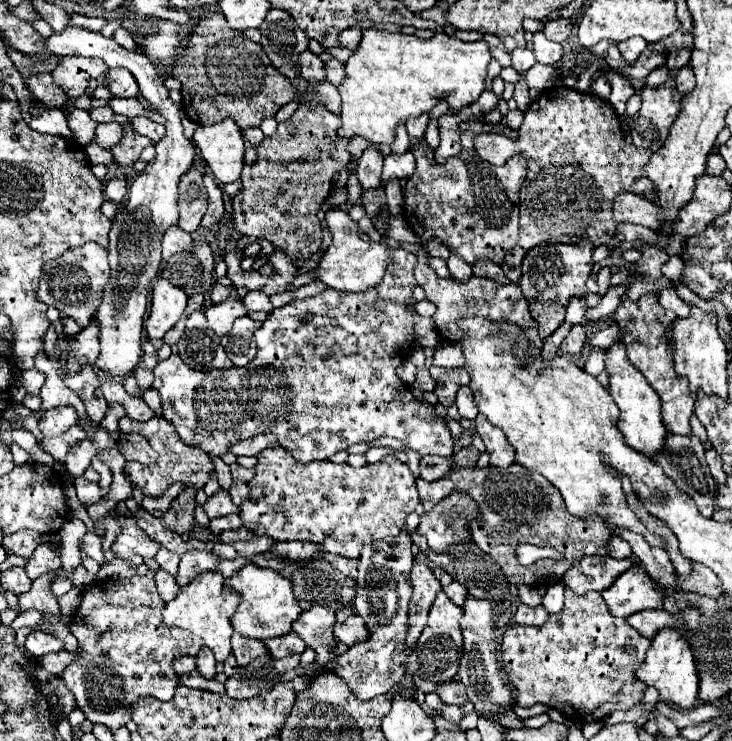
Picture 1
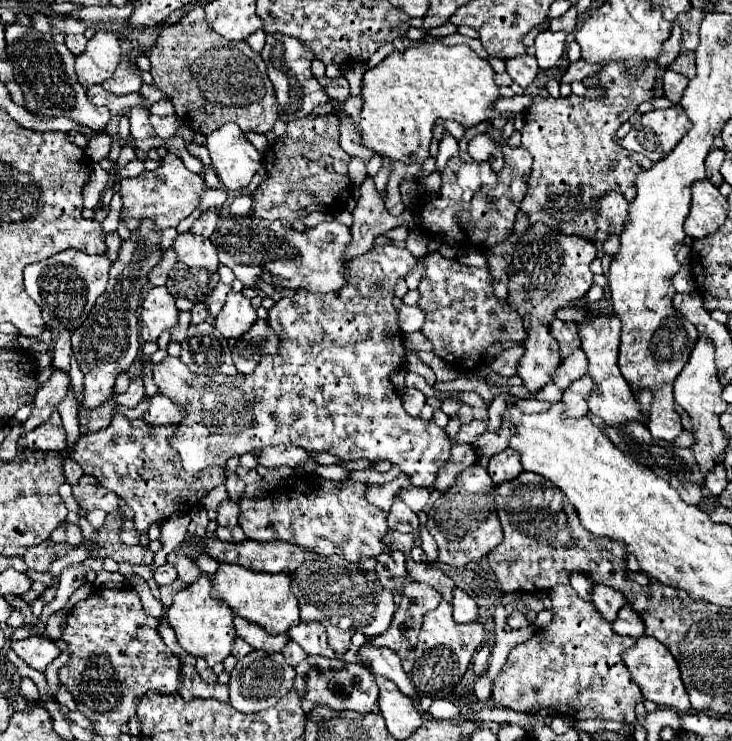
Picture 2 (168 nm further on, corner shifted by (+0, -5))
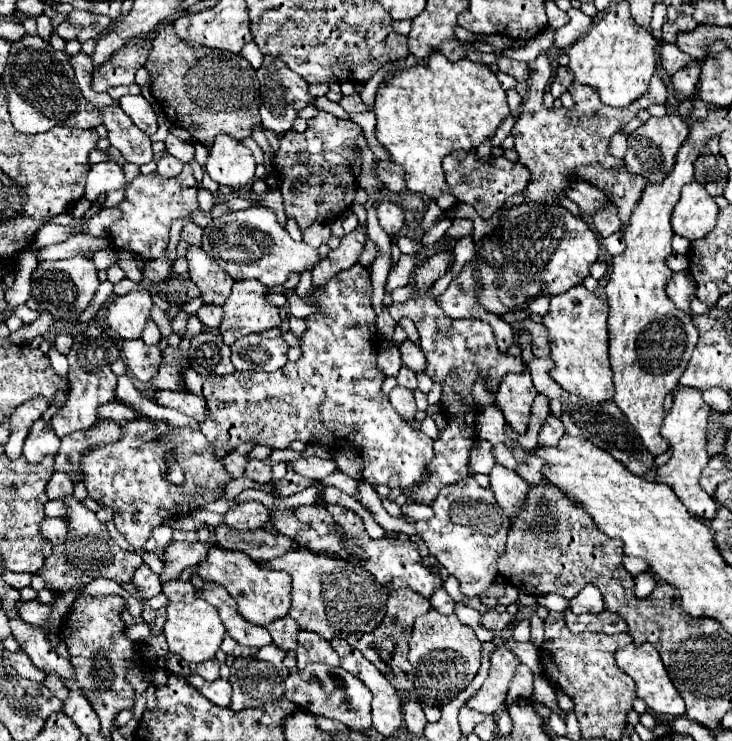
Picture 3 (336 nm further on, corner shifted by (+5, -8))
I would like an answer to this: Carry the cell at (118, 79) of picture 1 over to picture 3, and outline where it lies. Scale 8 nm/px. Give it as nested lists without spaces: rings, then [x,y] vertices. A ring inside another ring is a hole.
[[[122,46],[102,68],[94,72],[92,88],[96,88],[96,92],[108,92],[114,86],[134,84],[134,74],[144,66],[146,58],[148,50],[140,46]]]

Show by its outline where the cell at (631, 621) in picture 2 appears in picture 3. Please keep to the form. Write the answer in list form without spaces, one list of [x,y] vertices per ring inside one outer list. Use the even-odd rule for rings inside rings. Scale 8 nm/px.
[[[566,610],[564,618],[566,618],[566,624],[568,624],[568,628],[572,632],[590,630],[590,632],[618,634],[618,632],[626,632],[628,630],[624,620],[618,614],[608,612],[608,610],[604,610],[602,614],[582,614],[582,616],[576,616],[570,610]]]

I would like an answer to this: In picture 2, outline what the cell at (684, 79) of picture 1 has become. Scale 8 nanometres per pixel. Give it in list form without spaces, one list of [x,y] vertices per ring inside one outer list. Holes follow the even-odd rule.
[[[687,51],[687,53],[681,53],[671,65],[669,69],[677,71],[677,73],[683,73],[687,77],[693,77],[695,73],[695,51]]]

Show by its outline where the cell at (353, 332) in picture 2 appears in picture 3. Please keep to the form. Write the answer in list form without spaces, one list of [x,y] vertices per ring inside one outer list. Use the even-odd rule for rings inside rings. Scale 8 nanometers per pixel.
[[[354,264],[342,270],[326,292],[326,304],[318,304],[318,312],[304,318],[308,328],[300,336],[302,358],[288,362],[274,374],[264,372],[234,372],[230,376],[200,376],[192,368],[182,370],[182,384],[188,392],[204,396],[208,402],[208,416],[200,422],[200,432],[208,438],[216,452],[216,460],[236,450],[240,444],[256,440],[268,448],[290,448],[294,440],[304,444],[318,444],[330,452],[352,450],[362,460],[362,478],[372,486],[386,484],[392,490],[414,490],[428,476],[428,464],[434,456],[434,440],[422,430],[412,428],[392,408],[382,392],[384,374],[376,366],[378,336],[376,336],[376,312],[372,306],[372,280],[370,270],[362,264]]]

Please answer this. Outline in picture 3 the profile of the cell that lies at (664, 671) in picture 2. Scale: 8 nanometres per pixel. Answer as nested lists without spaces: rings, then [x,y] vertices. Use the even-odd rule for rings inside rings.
[[[642,644],[642,646],[626,646],[626,648],[620,648],[616,652],[616,664],[620,666],[622,672],[626,672],[634,682],[636,682],[636,694],[638,698],[642,698],[646,702],[646,706],[656,712],[656,714],[666,714],[670,718],[678,718],[678,716],[686,716],[686,708],[684,708],[684,700],[682,696],[676,692],[662,660],[660,660],[660,654],[658,650],[652,646],[652,644]]]

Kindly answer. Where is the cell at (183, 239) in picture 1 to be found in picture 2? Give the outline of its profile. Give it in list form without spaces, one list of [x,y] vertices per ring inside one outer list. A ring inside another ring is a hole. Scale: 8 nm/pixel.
[[[183,233],[175,239],[173,243],[177,259],[183,261],[189,267],[205,267],[209,271],[209,275],[217,273],[219,267],[217,249],[213,247],[213,243],[201,235],[191,235],[191,233]]]

